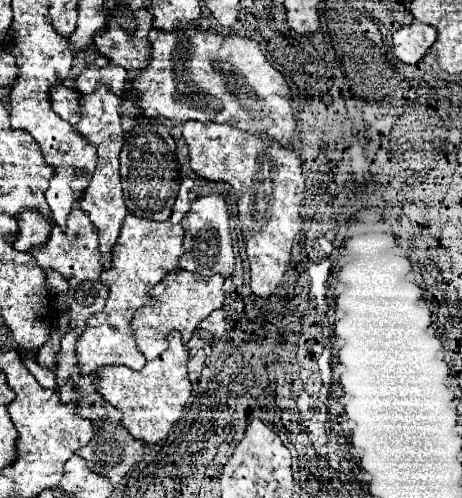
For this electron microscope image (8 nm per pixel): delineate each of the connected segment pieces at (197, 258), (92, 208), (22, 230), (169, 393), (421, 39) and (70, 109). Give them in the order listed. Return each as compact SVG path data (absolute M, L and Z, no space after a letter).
M211 193L205 197L197 197L191 203L191 209L185 213L181 221L185 229L185 255L183 255L183 269L201 273L201 275L231 275L235 267L235 253L231 243L231 229L229 229L229 211L225 197L219 193Z
M99 85L91 95L81 95L81 121L75 125L77 133L81 133L89 143L93 143L97 147L97 167L91 179L91 185L87 187L83 201L81 201L81 209L85 213L89 213L93 225L99 231L99 251L103 257L103 265L105 269L111 267L111 247L119 237L119 229L121 223L127 215L127 207L125 207L125 197L123 197L123 189L121 189L121 175L119 175L119 153L121 153L121 145L123 145L123 127L121 127L121 99L111 93L107 87Z
M23 211L19 215L19 237L15 239L13 247L17 251L27 251L35 245L43 245L49 237L49 223L37 211Z
M171 331L167 335L167 351L163 351L157 359L147 361L147 365L141 371L133 371L129 367L121 367L121 365L111 365L111 367L103 367L97 369L99 375L99 393L117 409L123 411L123 427L135 437L135 439L143 439L145 443L157 443L161 441L169 429L173 427L173 423L181 417L187 399L191 395L191 381L187 377L187 359L189 359L189 351L183 345L181 333L179 331Z
M413 21L393 33L393 53L403 63L415 65L423 59L429 47L437 39L437 29L419 21Z
M57 83L55 87L51 87L49 97L51 97L53 111L61 119L69 121L71 125L79 121L79 93L75 93L73 89L67 89L63 83Z

